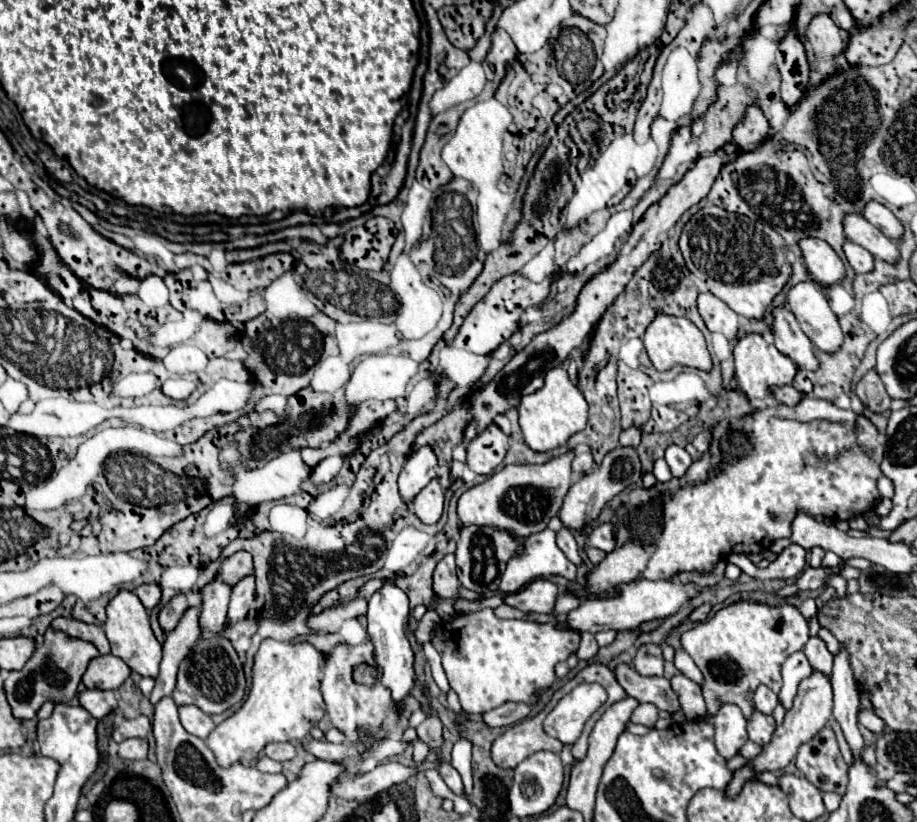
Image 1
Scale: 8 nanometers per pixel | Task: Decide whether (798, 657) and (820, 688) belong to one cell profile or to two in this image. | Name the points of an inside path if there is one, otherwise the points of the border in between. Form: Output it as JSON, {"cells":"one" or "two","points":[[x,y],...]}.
{"cells":"two","points":[[786,711],[789,711],[792,708],[795,696],[797,695],[799,684],[805,678],[811,676],[811,674],[813,674],[813,671]]}

